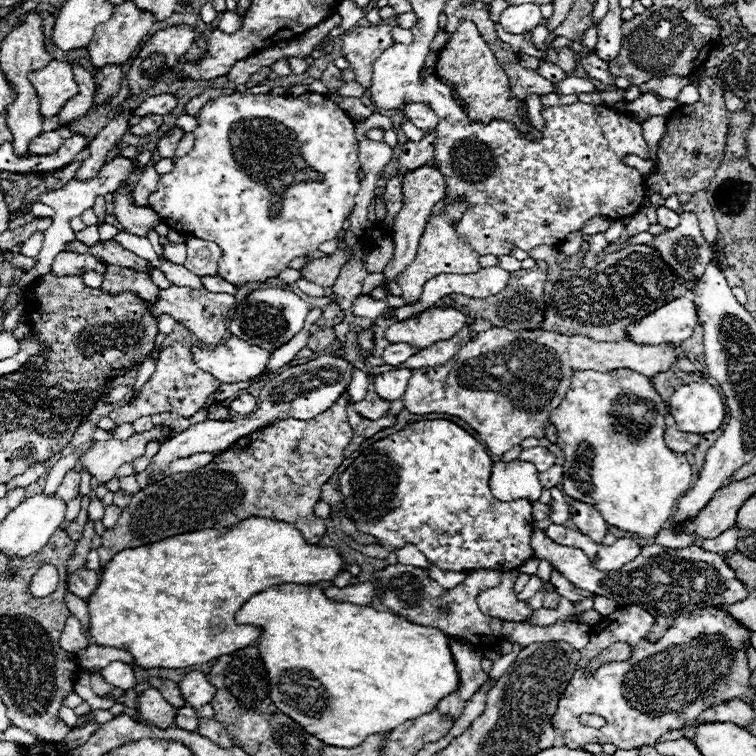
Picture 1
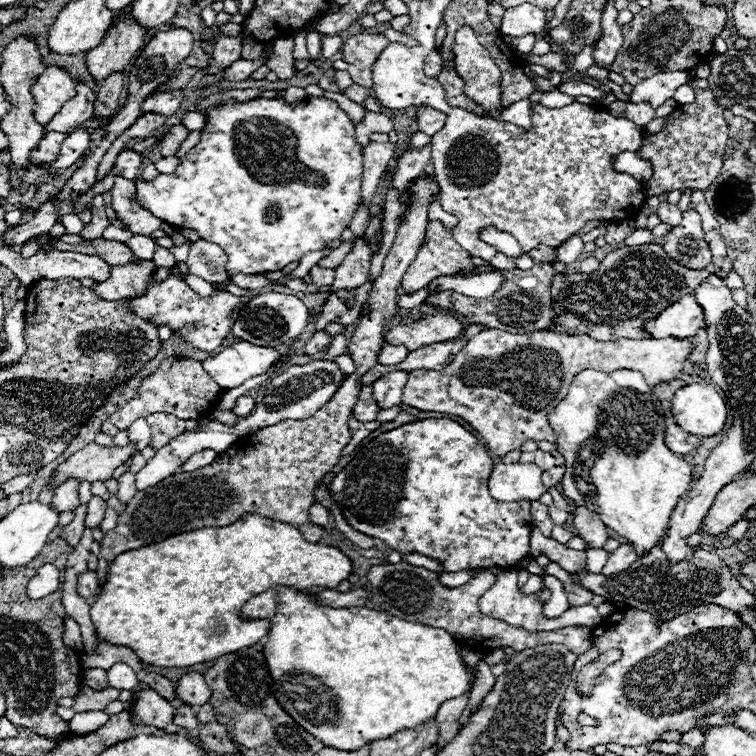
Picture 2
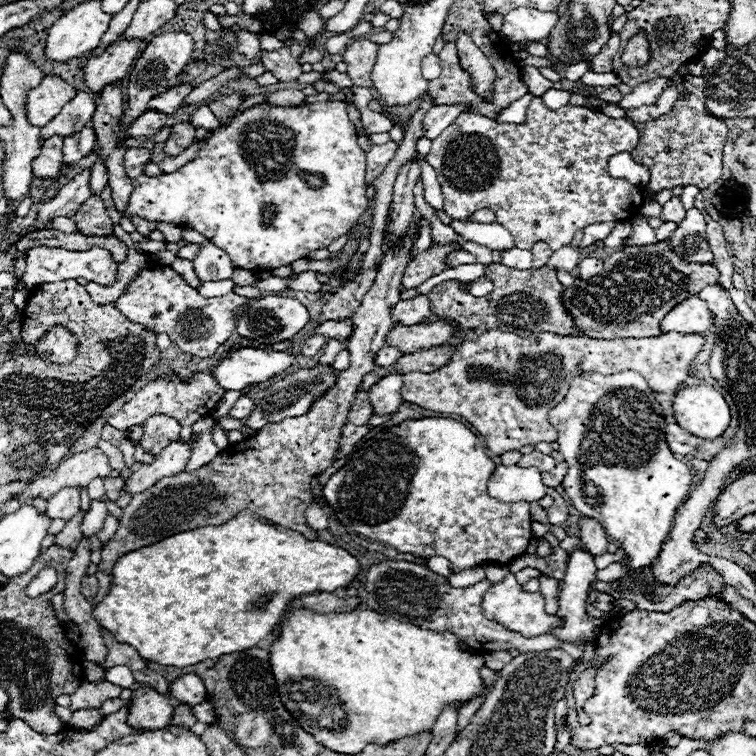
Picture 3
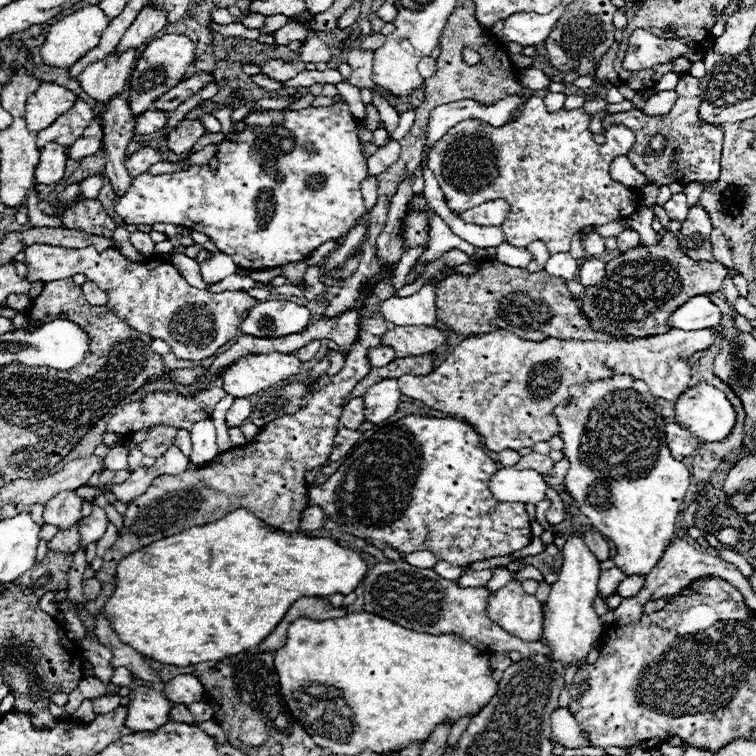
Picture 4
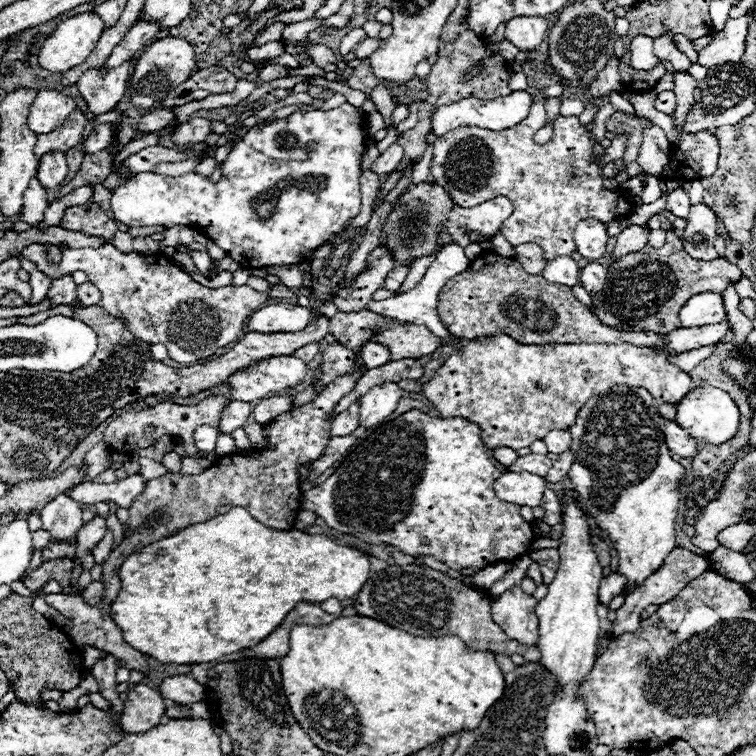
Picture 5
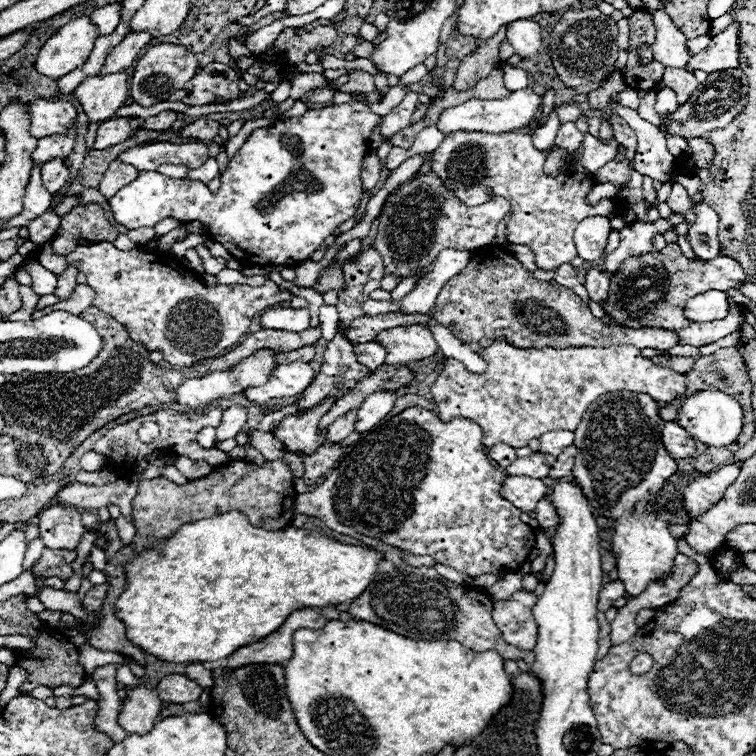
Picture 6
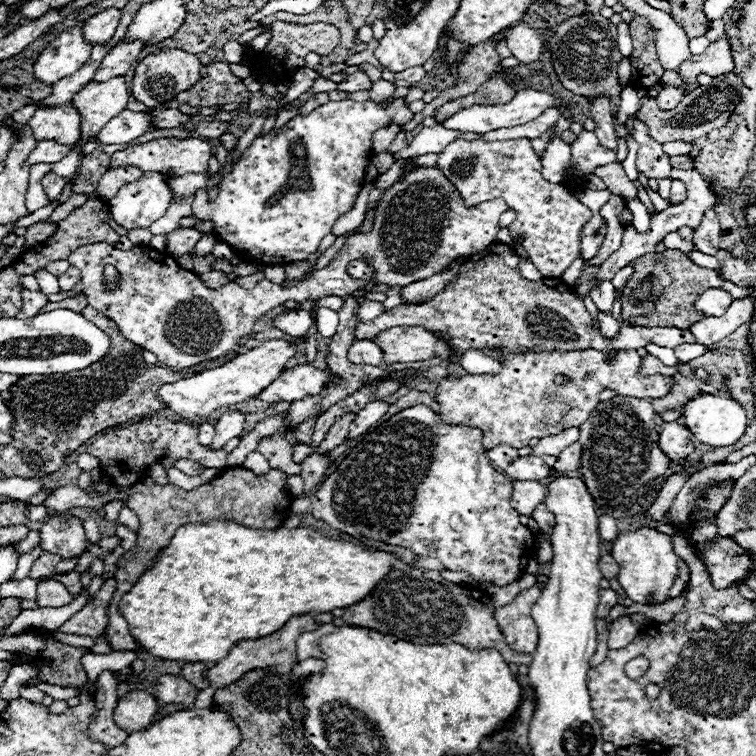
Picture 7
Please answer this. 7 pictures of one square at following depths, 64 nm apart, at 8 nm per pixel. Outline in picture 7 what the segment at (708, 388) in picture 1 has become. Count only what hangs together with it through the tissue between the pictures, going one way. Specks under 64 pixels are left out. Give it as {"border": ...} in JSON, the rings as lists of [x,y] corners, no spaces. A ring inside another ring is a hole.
{"border":[[[698,394],[682,408],[682,416],[678,418],[682,426],[686,426],[700,444],[708,446],[732,446],[746,430],[746,412],[744,408],[726,394]]]}

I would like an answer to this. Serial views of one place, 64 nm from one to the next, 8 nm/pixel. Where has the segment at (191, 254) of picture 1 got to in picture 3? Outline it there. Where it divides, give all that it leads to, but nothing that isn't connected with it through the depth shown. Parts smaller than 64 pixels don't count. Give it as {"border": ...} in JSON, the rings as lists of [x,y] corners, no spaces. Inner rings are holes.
{"border":[[[202,242],[200,252],[192,258],[194,272],[202,282],[218,282],[232,276],[234,268],[230,258],[214,244]]]}

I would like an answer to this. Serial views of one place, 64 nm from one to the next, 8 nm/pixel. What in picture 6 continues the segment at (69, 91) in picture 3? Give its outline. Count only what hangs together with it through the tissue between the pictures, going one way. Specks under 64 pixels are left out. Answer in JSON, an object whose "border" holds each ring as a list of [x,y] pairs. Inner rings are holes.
{"border":[[[36,98],[30,104],[30,132],[36,138],[62,134],[76,120],[78,112],[72,102],[62,98]]]}

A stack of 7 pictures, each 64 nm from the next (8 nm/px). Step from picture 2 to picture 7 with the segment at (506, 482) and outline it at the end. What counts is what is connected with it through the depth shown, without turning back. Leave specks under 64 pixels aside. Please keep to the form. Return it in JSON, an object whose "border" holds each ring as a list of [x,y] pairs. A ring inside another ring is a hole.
{"border":[[[512,480],[512,506],[524,514],[530,516],[534,508],[544,502],[546,498],[546,486],[542,486],[536,480]]]}

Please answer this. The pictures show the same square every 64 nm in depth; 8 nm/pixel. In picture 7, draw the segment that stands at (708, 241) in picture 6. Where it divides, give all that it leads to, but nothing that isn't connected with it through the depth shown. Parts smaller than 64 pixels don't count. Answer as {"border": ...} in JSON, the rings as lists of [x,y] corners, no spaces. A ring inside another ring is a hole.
{"border":[[[708,208],[704,212],[702,224],[694,230],[692,242],[694,242],[696,250],[702,254],[708,254],[708,256],[718,254],[718,250],[720,250],[720,246],[718,246],[720,244],[720,220],[714,210]]]}

